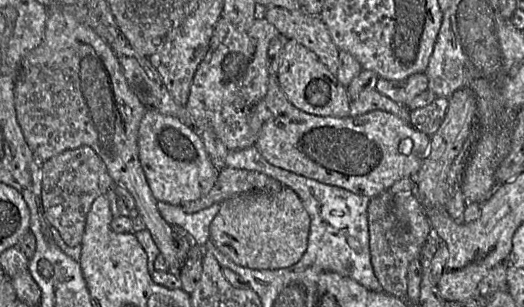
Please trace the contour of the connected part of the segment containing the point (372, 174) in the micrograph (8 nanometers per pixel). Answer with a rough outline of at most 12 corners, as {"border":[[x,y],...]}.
{"border":[[278,81],[249,125],[273,166],[374,198],[414,178],[430,136],[385,111],[308,114]]}

